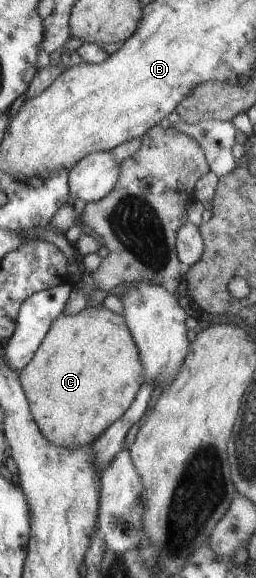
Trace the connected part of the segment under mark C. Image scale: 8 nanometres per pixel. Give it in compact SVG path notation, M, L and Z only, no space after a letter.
M101 303L101 307L85 307L75 313L75 315L59 314L55 321L51 322L48 333L44 335L43 341L40 343L39 349L33 354L31 361L23 370L18 372L21 387L28 400L28 410L32 413L32 418L35 420L36 425L40 428L41 433L44 434L45 439L49 443L55 443L57 447L81 447L87 443L93 443L94 439L103 434L105 429L109 427L110 423L119 419L125 413L125 410L131 405L133 398L136 397L137 391L144 381L144 363L140 360L140 353L136 347L135 341L132 339L132 333L125 323L124 316L115 313Z

